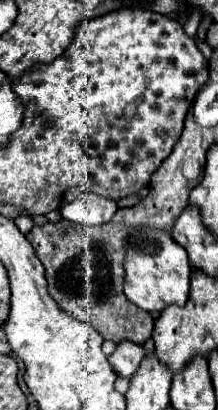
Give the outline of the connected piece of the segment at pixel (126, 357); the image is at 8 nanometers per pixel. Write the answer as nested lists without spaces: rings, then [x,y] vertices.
[[[121,341],[115,349],[115,353],[109,357],[109,363],[111,367],[115,369],[115,373],[119,377],[125,377],[125,379],[131,379],[133,373],[139,369],[141,361],[145,359],[145,349],[141,345],[133,345],[129,341]]]

